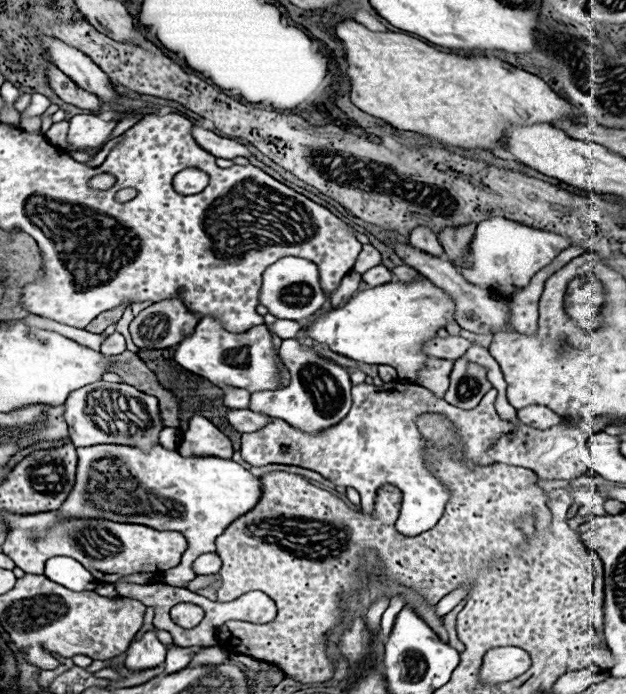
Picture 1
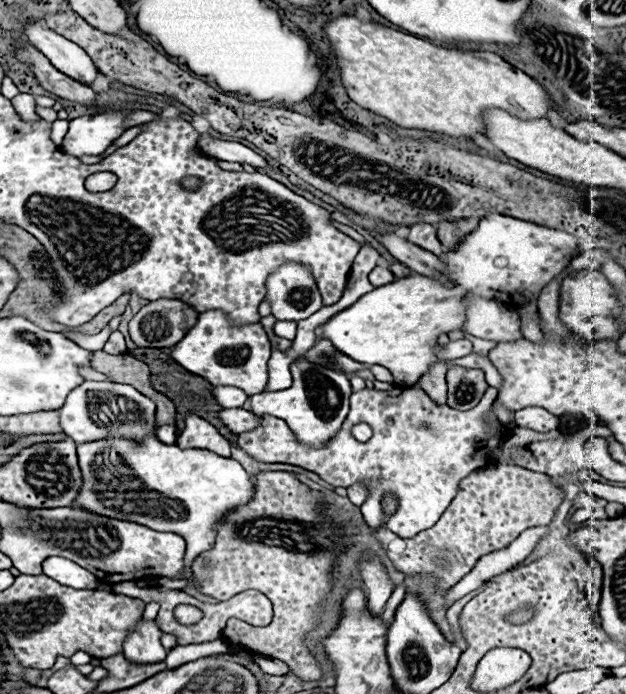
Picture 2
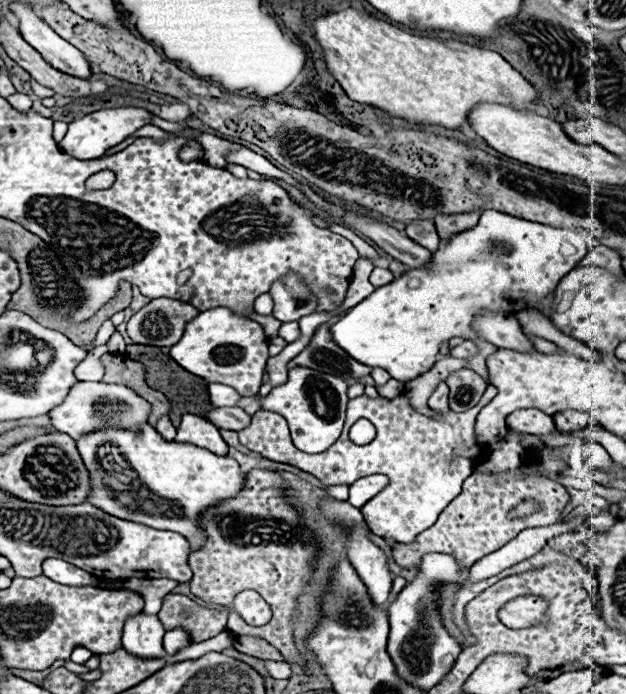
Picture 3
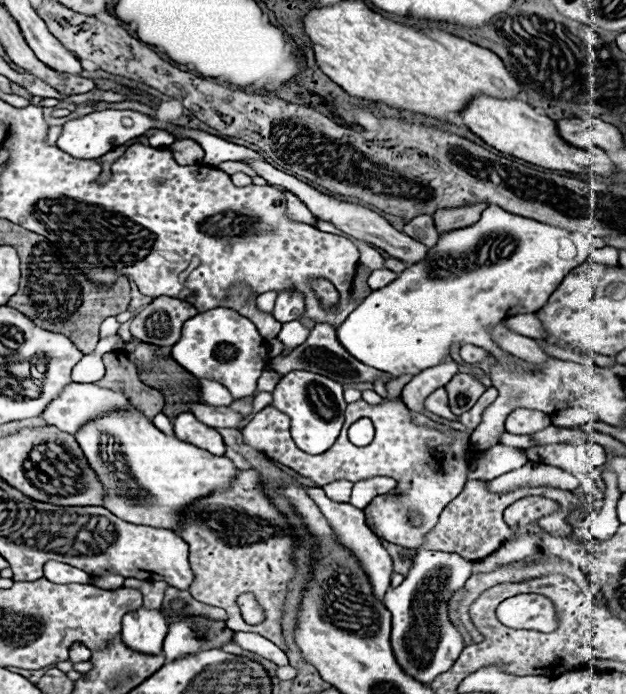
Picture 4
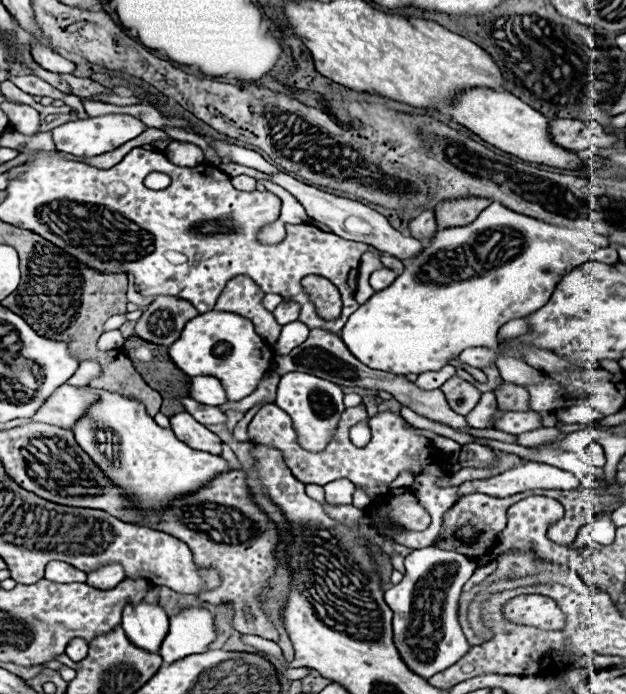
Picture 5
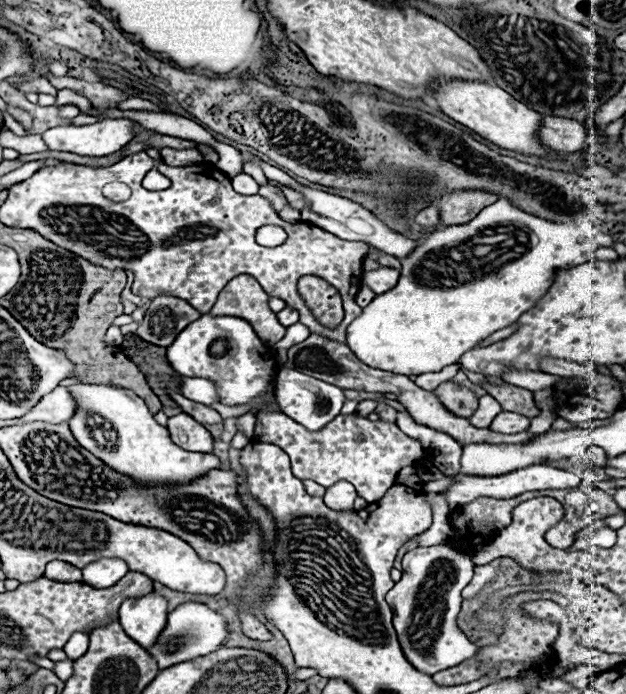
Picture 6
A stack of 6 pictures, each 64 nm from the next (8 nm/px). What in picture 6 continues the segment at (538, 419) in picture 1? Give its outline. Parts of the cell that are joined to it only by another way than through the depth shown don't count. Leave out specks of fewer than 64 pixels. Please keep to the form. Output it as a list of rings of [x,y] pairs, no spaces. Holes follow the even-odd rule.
[[[500,412],[500,414],[494,418],[494,422],[490,424],[490,430],[492,430],[492,432],[500,432],[500,434],[516,434],[516,432],[528,430],[530,420],[532,420],[532,418],[528,418],[528,416],[524,416],[524,414]]]

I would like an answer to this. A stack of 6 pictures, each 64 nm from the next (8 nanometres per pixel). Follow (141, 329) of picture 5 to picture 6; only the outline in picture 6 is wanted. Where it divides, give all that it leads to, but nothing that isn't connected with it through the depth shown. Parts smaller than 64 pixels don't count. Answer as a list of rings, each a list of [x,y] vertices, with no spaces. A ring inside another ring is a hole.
[[[158,296],[148,306],[136,334],[142,336],[142,340],[150,340],[150,344],[168,346],[176,340],[178,332],[182,332],[182,328],[186,328],[186,324],[198,316],[200,312],[194,310],[186,300],[174,296]]]

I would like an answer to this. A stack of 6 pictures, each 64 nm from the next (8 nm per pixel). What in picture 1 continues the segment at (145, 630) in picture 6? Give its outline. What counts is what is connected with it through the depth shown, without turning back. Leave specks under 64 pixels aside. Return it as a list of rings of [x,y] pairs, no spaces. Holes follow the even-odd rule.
[[[154,630],[146,632],[138,642],[132,642],[126,656],[126,668],[130,672],[142,672],[148,668],[156,668],[166,658],[168,648],[158,642]]]

